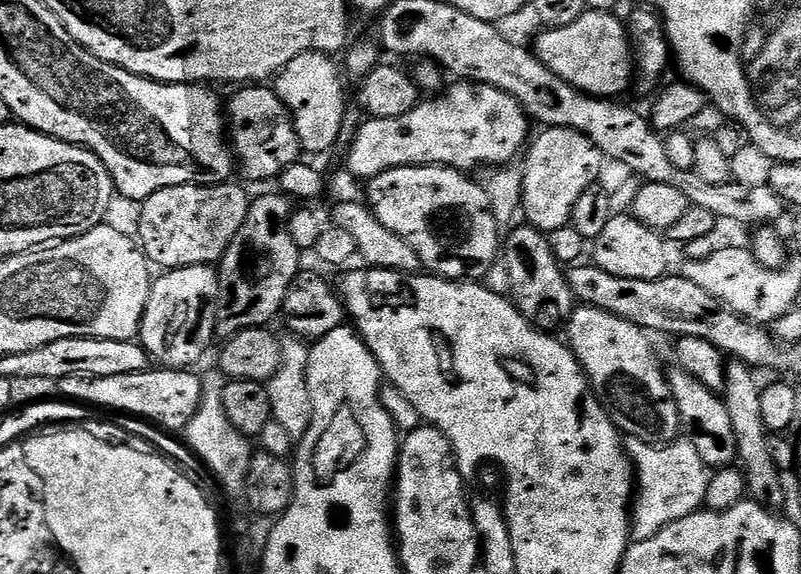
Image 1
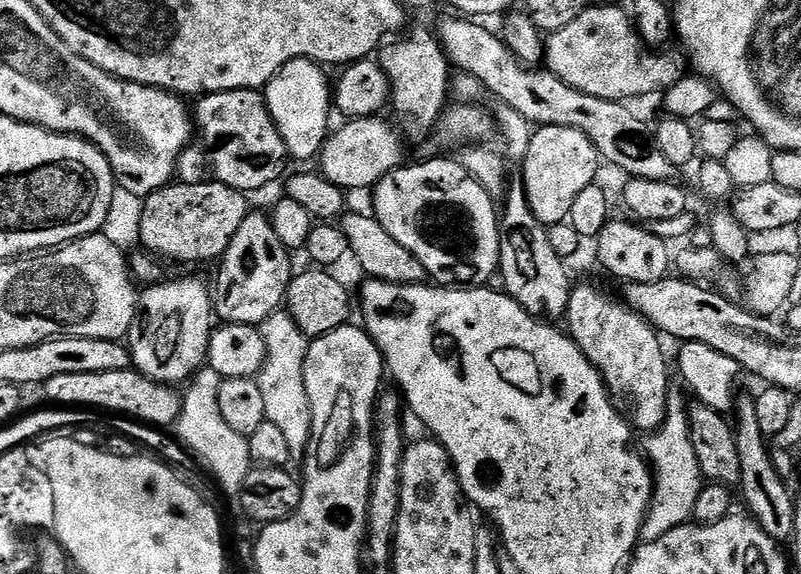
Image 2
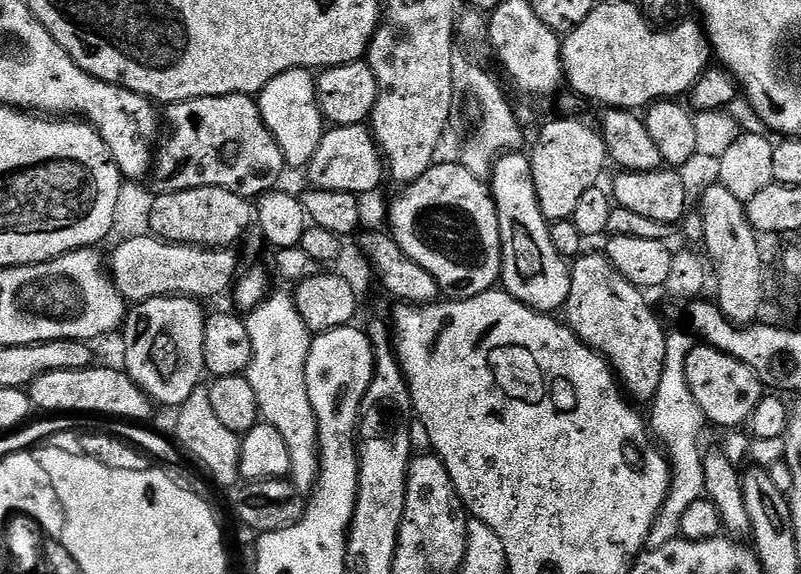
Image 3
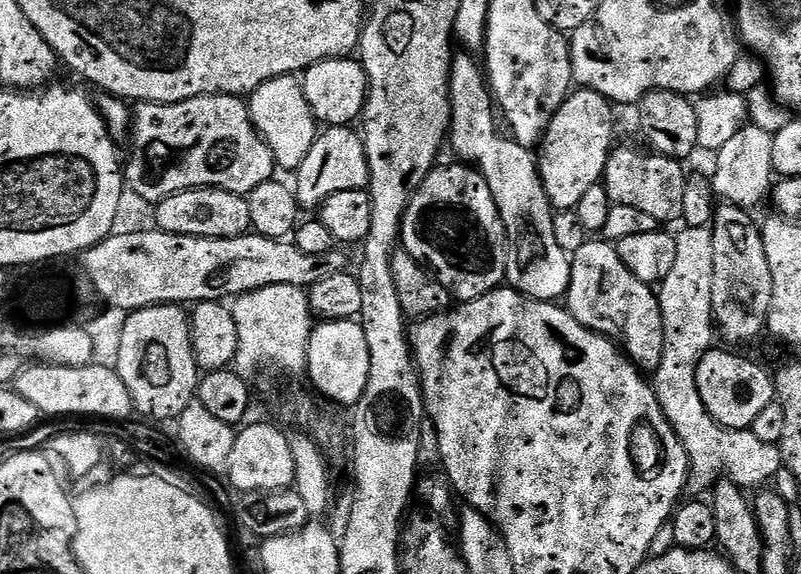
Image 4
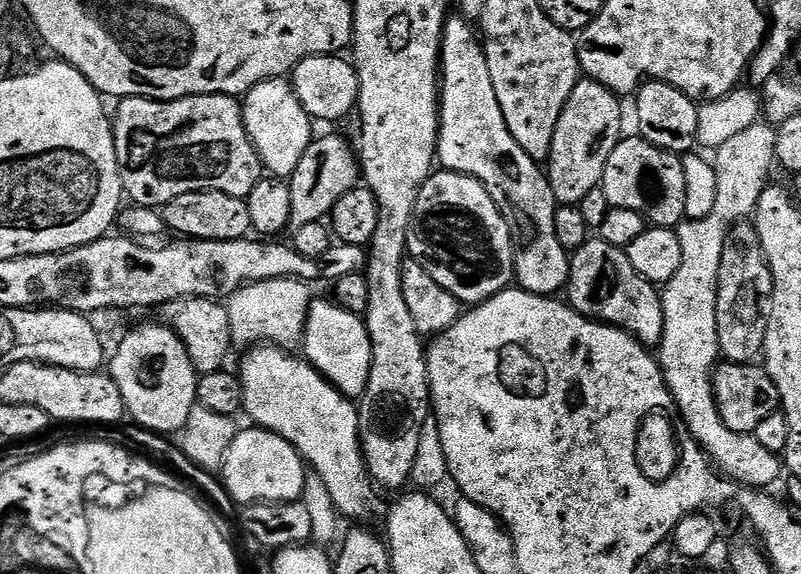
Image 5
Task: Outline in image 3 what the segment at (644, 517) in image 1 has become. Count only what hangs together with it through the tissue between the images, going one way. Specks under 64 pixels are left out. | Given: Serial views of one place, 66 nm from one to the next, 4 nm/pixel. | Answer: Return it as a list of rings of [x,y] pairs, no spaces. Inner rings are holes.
[[[669,331],[667,333],[666,366],[662,370],[662,382],[658,382],[658,390],[650,404],[652,407],[650,428],[658,437],[659,443],[666,449],[672,470],[672,481],[662,510],[656,516],[656,521],[652,524],[648,535],[648,548],[666,546],[666,542],[677,539],[680,536],[682,514],[686,514],[686,509],[705,495],[706,452],[705,449],[700,449],[700,435],[703,434],[704,428],[706,429],[706,421],[698,402],[694,402],[694,394],[690,394],[690,382],[686,382],[686,358],[690,355],[694,340],[687,331],[685,332]]]

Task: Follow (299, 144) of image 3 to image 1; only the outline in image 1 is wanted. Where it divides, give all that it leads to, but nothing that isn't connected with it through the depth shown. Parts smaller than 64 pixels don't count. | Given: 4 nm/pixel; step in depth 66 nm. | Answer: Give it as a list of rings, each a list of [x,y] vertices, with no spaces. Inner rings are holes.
[[[307,52],[298,54],[274,80],[274,90],[280,101],[288,108],[301,149],[308,152],[328,152],[341,139],[340,131],[344,125],[344,84],[340,81],[341,69],[331,55],[326,52]]]

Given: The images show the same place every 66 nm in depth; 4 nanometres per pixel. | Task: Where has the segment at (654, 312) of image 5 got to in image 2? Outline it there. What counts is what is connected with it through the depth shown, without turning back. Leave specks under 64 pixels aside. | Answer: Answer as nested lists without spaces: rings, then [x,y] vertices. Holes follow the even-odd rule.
[[[580,284],[575,285],[572,288],[572,293],[568,299],[568,311],[566,313],[566,331],[571,336],[573,342],[582,350],[582,354],[586,354],[586,358],[595,368],[600,372],[600,377],[604,380],[604,385],[608,387],[608,396],[612,400],[612,404],[620,412],[620,415],[632,425],[633,429],[637,433],[644,432],[643,434],[655,433],[662,425],[664,425],[664,419],[668,417],[668,401],[670,399],[670,393],[668,393],[668,364],[670,368],[670,360],[664,357],[664,348],[660,345],[661,337],[658,335],[655,328],[652,327],[648,321],[643,320],[637,312],[632,311],[627,304],[621,302],[619,299],[611,300],[604,292],[599,292],[592,284]]]

